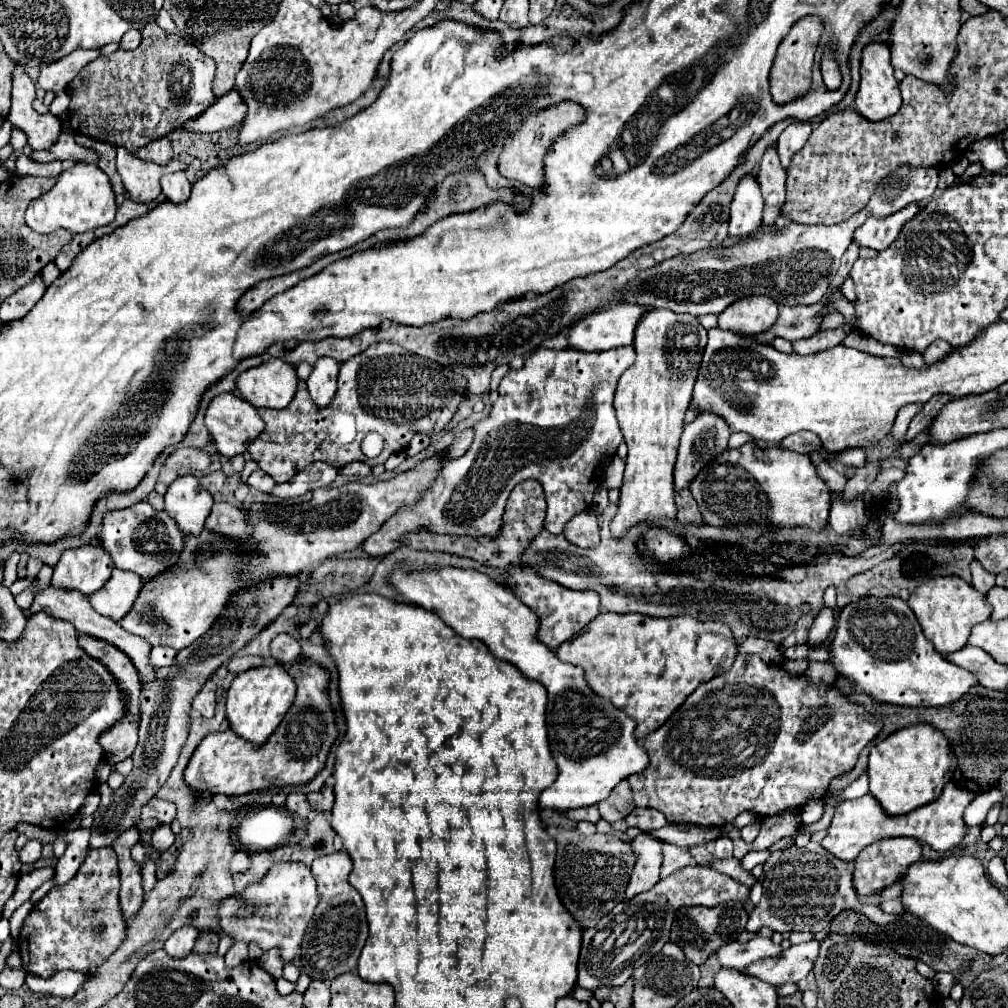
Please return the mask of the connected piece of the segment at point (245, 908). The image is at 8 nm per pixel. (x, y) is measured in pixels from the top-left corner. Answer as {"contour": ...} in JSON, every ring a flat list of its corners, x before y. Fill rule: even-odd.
{"contour":[[276,863,258,883,248,885,242,895,238,897,228,897,224,901,220,901,218,905,218,927,214,927,212,931,216,931,218,935,228,935,232,937,234,943,244,941,246,945,258,945,262,951,270,951,270,949,280,949,280,959,282,963,290,963,302,947,304,941,304,933,308,929,308,921,312,921,314,909,318,905,318,887,316,881,312,877,310,867,306,867,304,863]]}

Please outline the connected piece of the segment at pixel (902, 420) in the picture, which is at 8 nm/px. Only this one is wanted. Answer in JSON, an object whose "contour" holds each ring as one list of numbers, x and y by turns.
{"contour":[[919,403,919,410,915,410,915,404,908,404,902,407,896,416,890,435,894,437,894,441,898,445,902,445,906,441,906,433,912,418,923,409,924,404]]}

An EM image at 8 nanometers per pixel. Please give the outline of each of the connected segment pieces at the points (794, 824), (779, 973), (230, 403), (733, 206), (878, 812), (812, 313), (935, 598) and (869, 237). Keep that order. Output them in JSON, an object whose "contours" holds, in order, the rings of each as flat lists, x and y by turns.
{"contours":[[[792,809,792,811,778,813,774,817,764,817,762,827,760,827,760,835,752,843,740,841,740,833,734,831,732,823,724,825,724,829,726,829,726,833,730,833,728,837,734,843,734,857,742,859,748,851,764,851,764,849,772,847,776,841,780,841,788,835,794,835,800,825,802,825,800,809]],[[816,939,808,943,792,945,790,949,782,951,776,957,768,957,768,959,760,959,752,963,746,973,774,987,784,985,784,983,798,983,810,973,812,963,818,955,818,947,820,943]],[[224,393,224,395,214,397,208,403,208,407,206,407,204,423,206,423,206,429,210,431,210,437,212,437,214,447,224,457,234,457,238,453,244,453,246,447,248,447,248,441,256,439,262,433,262,429,264,429,264,423,258,417,256,407,254,405,248,405,248,401,236,397,234,393]],[[752,175,742,177,730,203,730,237,752,235,762,223,762,209,764,199,760,193,760,183]],[[948,783,944,785,944,791,936,801,922,805,920,809,914,809,912,813,906,813,900,817,888,817,888,813,880,809,880,803,870,793,866,793,854,801,844,801,836,807,832,825,826,837,822,839,822,845,824,849,828,849,828,853,832,853,834,857,842,861,854,861,866,845,886,839,886,837,914,837,920,843,928,843,936,851,948,851,956,847,966,835,962,813,974,797,976,797,974,793,966,789,958,789,954,783]],[[828,295,820,301,820,305,812,305,812,307,780,307,776,325,772,329,768,329,766,333,756,335,756,341,770,343,772,337,776,337,776,335,790,339,790,341,812,337,820,327,820,321,822,321,820,313,822,313,826,299,828,299]],[[948,575,948,577,934,577,928,583,922,583,916,587,908,599,910,609,918,617,924,637,934,643,934,649,942,653,944,657,948,653,954,653,962,649,968,641,970,629,976,623,982,623,990,617,992,609,986,605,984,595,976,591,972,585,968,585,964,579]],[[910,203,904,209,900,209,898,213,892,213,884,219,866,219,866,223,860,229,856,229,854,241,860,247,884,251,898,237,904,223,910,221,916,213,918,213,918,205]]]}

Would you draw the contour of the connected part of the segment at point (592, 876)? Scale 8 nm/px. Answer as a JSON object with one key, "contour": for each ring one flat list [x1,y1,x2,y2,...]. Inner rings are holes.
{"contour":[[548,827,548,833,554,837,554,841,558,845,556,863,554,863,554,879,556,879,558,897,562,901,562,905,566,907,566,911,574,917,576,923,580,923,582,927,592,927,604,915,608,915,616,903,624,901,624,891,626,891,636,857,630,853,628,843,624,843,622,839,612,837,612,835,598,835,596,833,596,835,584,837,578,831,568,831,568,829,560,829,560,827]]}

